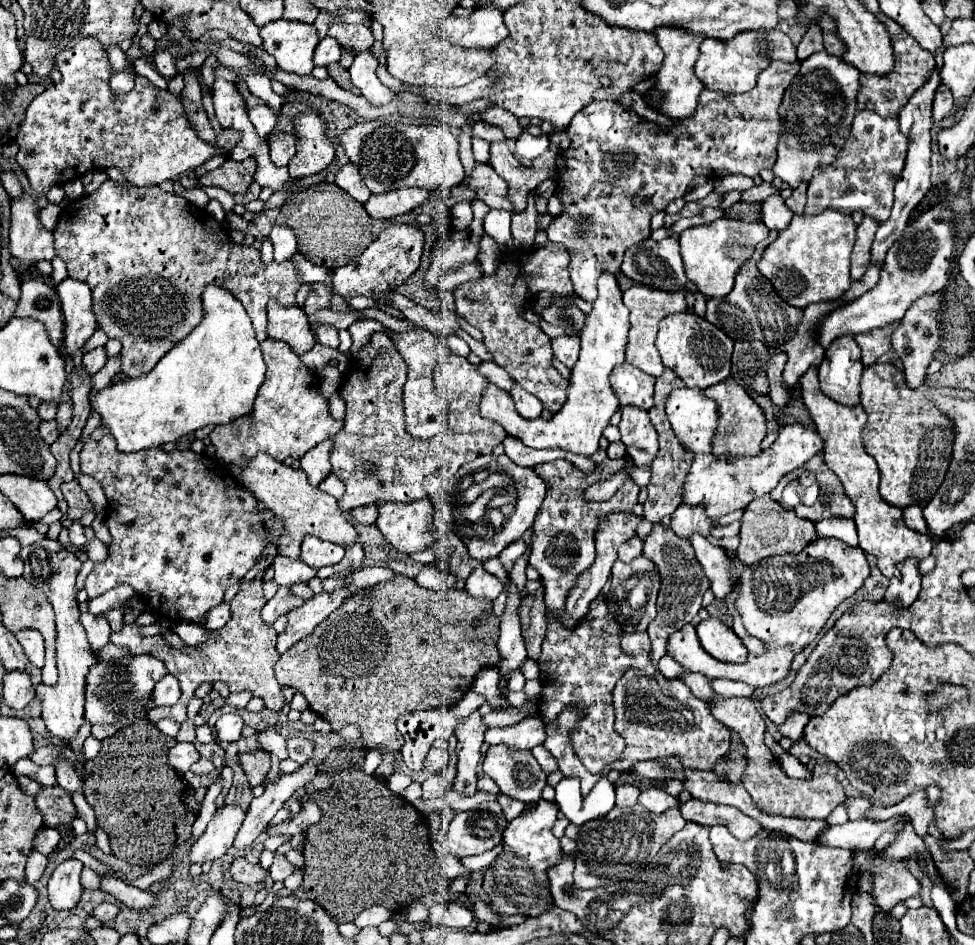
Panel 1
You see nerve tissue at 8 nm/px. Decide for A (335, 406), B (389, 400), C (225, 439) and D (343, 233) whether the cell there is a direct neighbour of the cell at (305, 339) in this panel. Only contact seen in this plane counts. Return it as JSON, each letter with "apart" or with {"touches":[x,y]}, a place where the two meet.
{"A":"apart","B":"apart","C":{"touches":[286,343]},"D":"apart"}

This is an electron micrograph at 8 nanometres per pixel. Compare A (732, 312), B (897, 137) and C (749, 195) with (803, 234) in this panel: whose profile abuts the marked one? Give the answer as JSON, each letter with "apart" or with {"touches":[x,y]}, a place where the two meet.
{"A":{"touches":[775,289]},"B":{"touches":[826,209]},"C":"apart"}

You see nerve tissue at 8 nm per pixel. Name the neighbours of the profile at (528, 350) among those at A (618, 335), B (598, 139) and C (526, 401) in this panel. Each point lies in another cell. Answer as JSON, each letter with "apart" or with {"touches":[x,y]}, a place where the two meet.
{"A":{"touches":[565,400]},"B":{"touches":[568,262]},"C":{"touches":[530,393]}}

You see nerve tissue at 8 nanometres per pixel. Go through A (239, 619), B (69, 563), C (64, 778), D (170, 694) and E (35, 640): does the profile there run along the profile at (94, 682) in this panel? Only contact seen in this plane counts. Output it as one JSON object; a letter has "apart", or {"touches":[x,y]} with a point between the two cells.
{"A":{"touches":[155,657]},"B":{"touches":[85,689]},"C":"apart","D":{"touches":[159,680]},"E":"apart"}

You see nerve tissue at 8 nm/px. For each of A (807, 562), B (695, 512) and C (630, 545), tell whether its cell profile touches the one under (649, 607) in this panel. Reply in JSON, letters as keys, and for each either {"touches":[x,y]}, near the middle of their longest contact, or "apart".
{"A":"apart","B":"apart","C":{"touches":[629,560]}}

